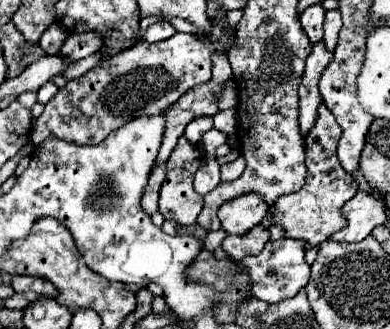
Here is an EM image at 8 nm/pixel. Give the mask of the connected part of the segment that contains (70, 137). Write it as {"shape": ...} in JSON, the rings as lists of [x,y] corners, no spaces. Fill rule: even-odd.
{"shape":[[[175,33],[159,43],[139,41],[129,51],[103,59],[89,73],[59,89],[59,93],[45,105],[43,115],[33,121],[31,141],[39,145],[53,135],[81,145],[97,145],[129,119],[161,113],[177,103],[177,99],[191,87],[207,83],[211,79],[213,53],[227,53],[233,43],[233,35],[223,35],[219,41],[211,41],[191,33]]]}

